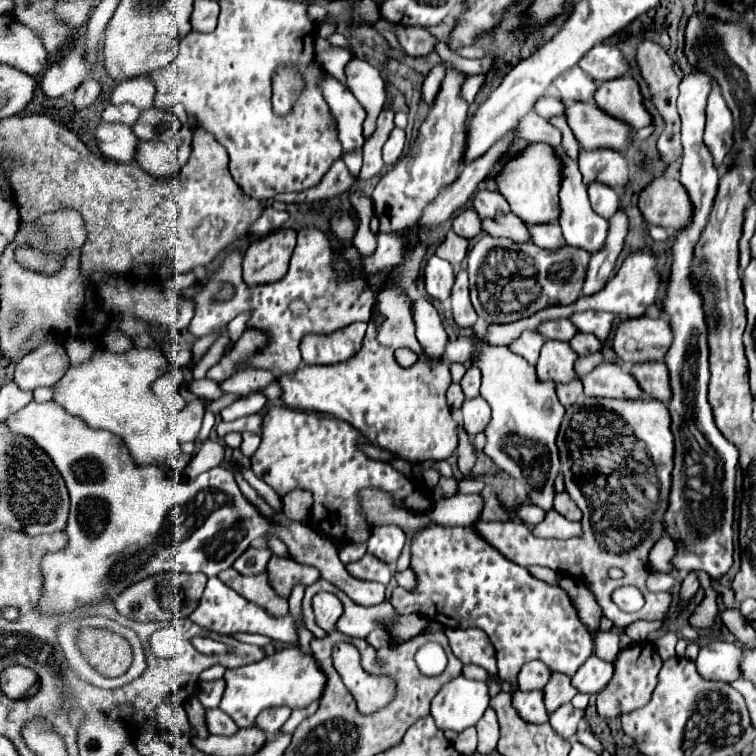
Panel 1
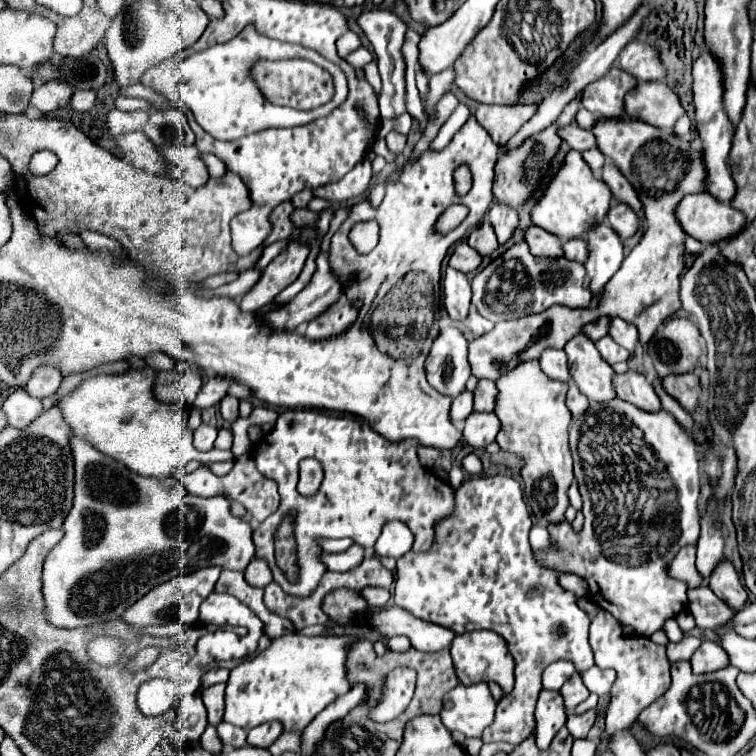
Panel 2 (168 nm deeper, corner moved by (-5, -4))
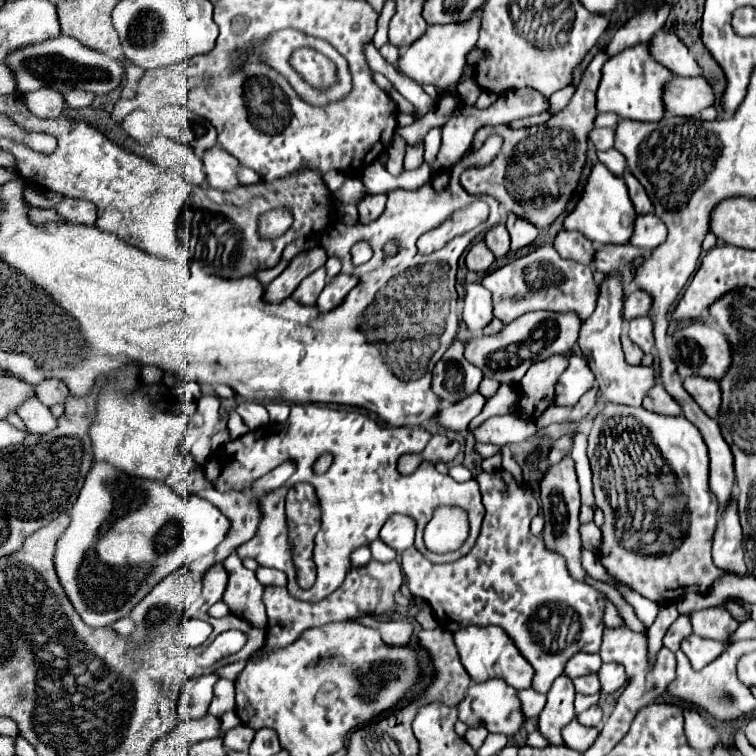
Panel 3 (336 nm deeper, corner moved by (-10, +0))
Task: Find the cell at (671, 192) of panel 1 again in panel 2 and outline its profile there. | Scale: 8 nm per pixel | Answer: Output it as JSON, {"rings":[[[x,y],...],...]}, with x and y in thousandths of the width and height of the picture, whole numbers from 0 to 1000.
{"rings":[[[938,255],[909,258],[896,274],[896,290],[906,308],[930,324],[951,324],[972,316],[988,300],[988,287]]]}

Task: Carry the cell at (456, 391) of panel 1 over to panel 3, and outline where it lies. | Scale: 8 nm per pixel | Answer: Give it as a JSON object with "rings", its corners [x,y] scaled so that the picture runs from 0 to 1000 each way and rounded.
{"rings":[[[624,520],[606,533],[585,538],[582,552],[577,552],[577,560],[587,562],[595,570],[614,570],[619,567],[622,557],[635,546],[635,538],[640,538],[640,530],[643,528],[635,520]]]}

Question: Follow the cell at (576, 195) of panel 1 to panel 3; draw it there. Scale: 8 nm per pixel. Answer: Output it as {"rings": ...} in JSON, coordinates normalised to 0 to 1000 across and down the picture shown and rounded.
{"rings":[[[804,361],[802,369],[791,377],[791,396],[788,396],[788,411],[770,427],[765,456],[767,462],[778,464],[780,488],[788,499],[788,507],[794,512],[794,520],[807,533],[825,533],[844,538],[849,533],[852,520],[865,509],[865,488],[862,485],[839,485],[825,478],[823,462],[820,462],[820,438],[823,438],[823,401],[825,401],[825,382],[823,382],[823,366],[817,361]]]}

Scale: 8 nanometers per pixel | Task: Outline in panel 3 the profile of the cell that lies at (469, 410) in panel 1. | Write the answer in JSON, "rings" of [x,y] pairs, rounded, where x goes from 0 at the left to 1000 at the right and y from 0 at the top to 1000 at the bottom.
{"rings":[[[672,546],[672,549],[656,549],[643,554],[624,573],[632,586],[653,586],[664,591],[669,586],[685,586],[698,581],[701,575],[709,573],[709,562],[693,560],[680,546]]]}

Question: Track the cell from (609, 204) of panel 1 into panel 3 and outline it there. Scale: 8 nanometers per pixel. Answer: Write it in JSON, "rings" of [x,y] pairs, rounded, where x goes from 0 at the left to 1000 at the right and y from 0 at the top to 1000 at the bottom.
{"rings":[[[865,282],[844,284],[839,290],[839,308],[833,313],[833,324],[862,332],[868,324],[881,319],[881,311],[884,311],[881,298]]]}

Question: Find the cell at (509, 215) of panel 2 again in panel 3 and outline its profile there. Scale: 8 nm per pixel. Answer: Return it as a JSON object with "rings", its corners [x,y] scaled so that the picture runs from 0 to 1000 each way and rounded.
{"rings":[[[680,282],[672,284],[669,303],[675,308],[675,329],[677,332],[685,332],[685,329],[701,324],[709,316],[709,311],[712,311],[712,300],[709,298],[704,298],[701,292],[696,292],[690,287],[683,287]]]}

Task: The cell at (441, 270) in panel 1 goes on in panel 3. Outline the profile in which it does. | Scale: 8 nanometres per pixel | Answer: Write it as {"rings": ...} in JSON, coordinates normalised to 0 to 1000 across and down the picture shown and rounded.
{"rings":[[[616,374],[614,377],[614,427],[622,438],[635,438],[646,425],[651,425],[651,396],[646,382],[635,374]]]}

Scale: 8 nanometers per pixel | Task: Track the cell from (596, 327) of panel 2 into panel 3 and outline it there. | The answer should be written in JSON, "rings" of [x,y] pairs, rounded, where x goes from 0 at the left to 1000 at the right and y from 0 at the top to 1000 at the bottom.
{"rings":[[[839,385],[836,390],[828,393],[825,398],[825,411],[823,411],[823,419],[828,425],[839,422],[839,419],[847,419],[847,417],[854,417],[860,411],[860,401],[862,396],[852,388],[852,385]]]}

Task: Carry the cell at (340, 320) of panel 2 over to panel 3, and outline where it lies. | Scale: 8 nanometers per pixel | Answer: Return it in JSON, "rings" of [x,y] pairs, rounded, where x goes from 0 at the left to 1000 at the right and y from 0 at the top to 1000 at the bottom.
{"rings":[[[444,364],[431,380],[429,385],[423,388],[418,403],[423,409],[423,414],[434,414],[439,409],[444,409],[455,393],[463,388],[463,382],[471,377],[471,366],[463,366],[463,364]]]}

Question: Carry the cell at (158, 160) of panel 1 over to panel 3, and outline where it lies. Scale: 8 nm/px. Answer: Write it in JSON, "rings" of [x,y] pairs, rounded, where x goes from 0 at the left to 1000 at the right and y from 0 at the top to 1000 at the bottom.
{"rings":[[[283,192],[283,194],[272,197],[265,205],[265,210],[267,210],[272,239],[278,247],[291,250],[291,253],[302,253],[315,245],[312,224],[317,221],[317,216],[304,202],[299,202],[288,192]]]}

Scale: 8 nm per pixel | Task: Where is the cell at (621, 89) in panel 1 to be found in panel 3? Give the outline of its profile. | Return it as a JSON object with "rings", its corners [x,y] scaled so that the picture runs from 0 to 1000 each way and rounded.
{"rings":[[[889,102],[878,112],[876,136],[886,152],[915,155],[944,136],[944,123],[931,102]]]}

